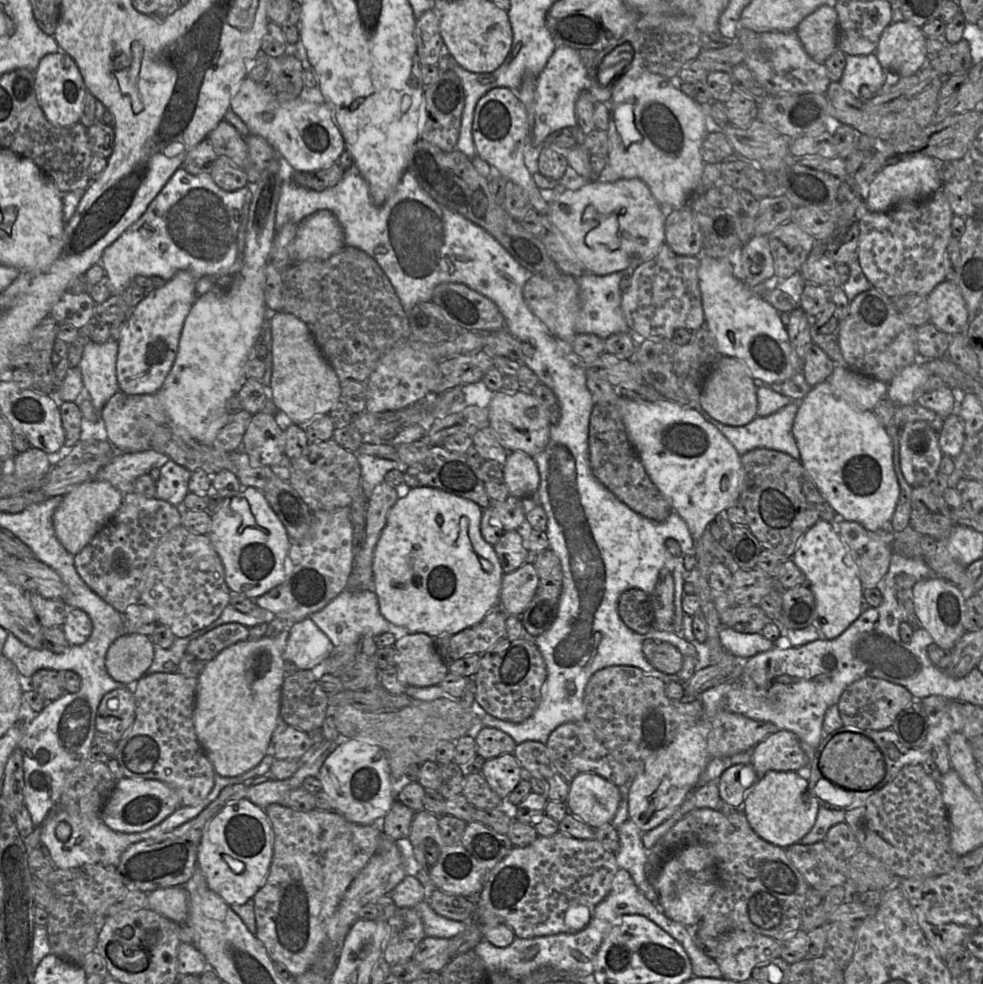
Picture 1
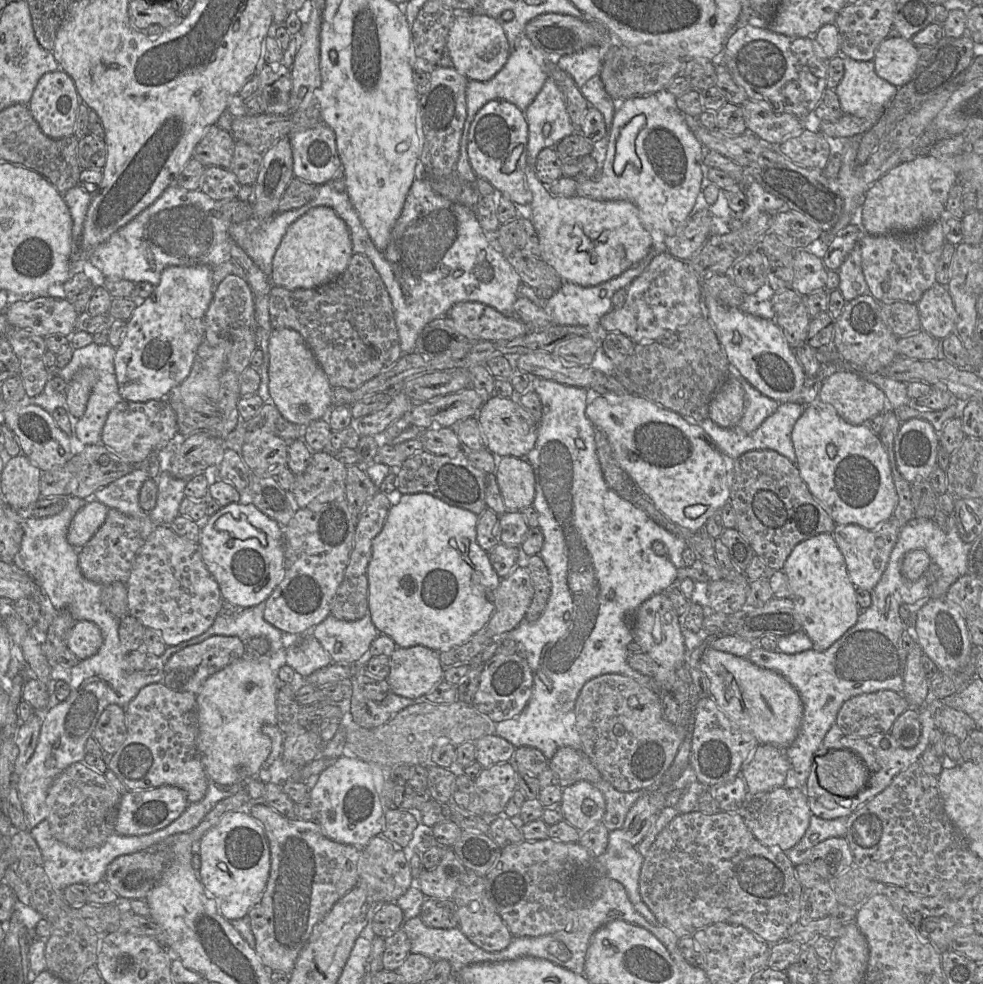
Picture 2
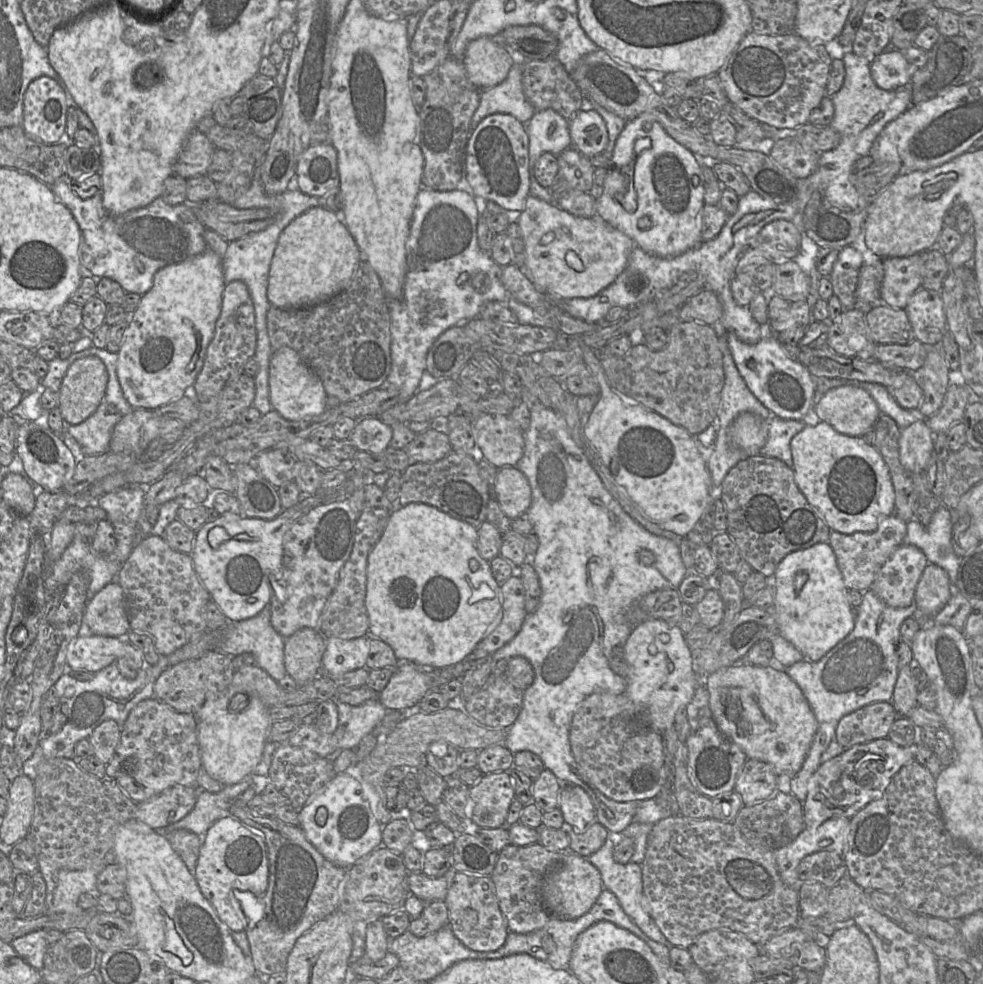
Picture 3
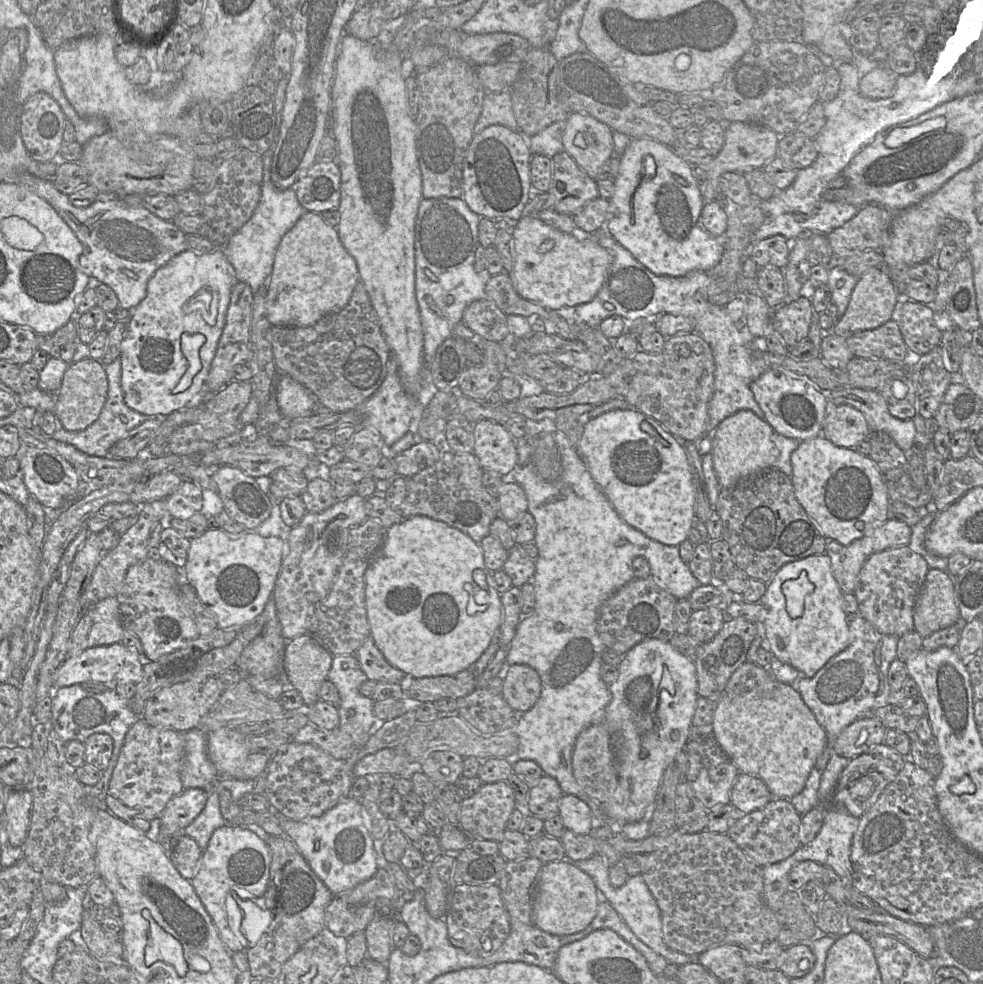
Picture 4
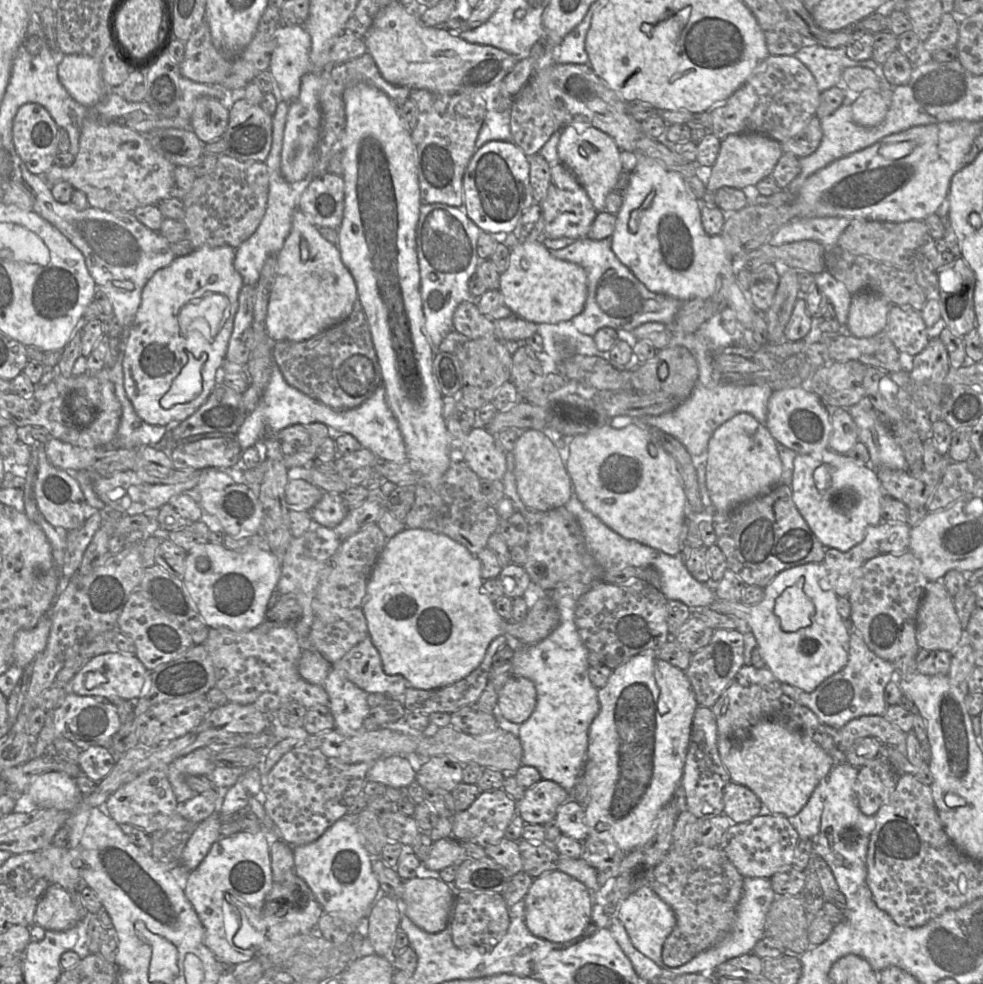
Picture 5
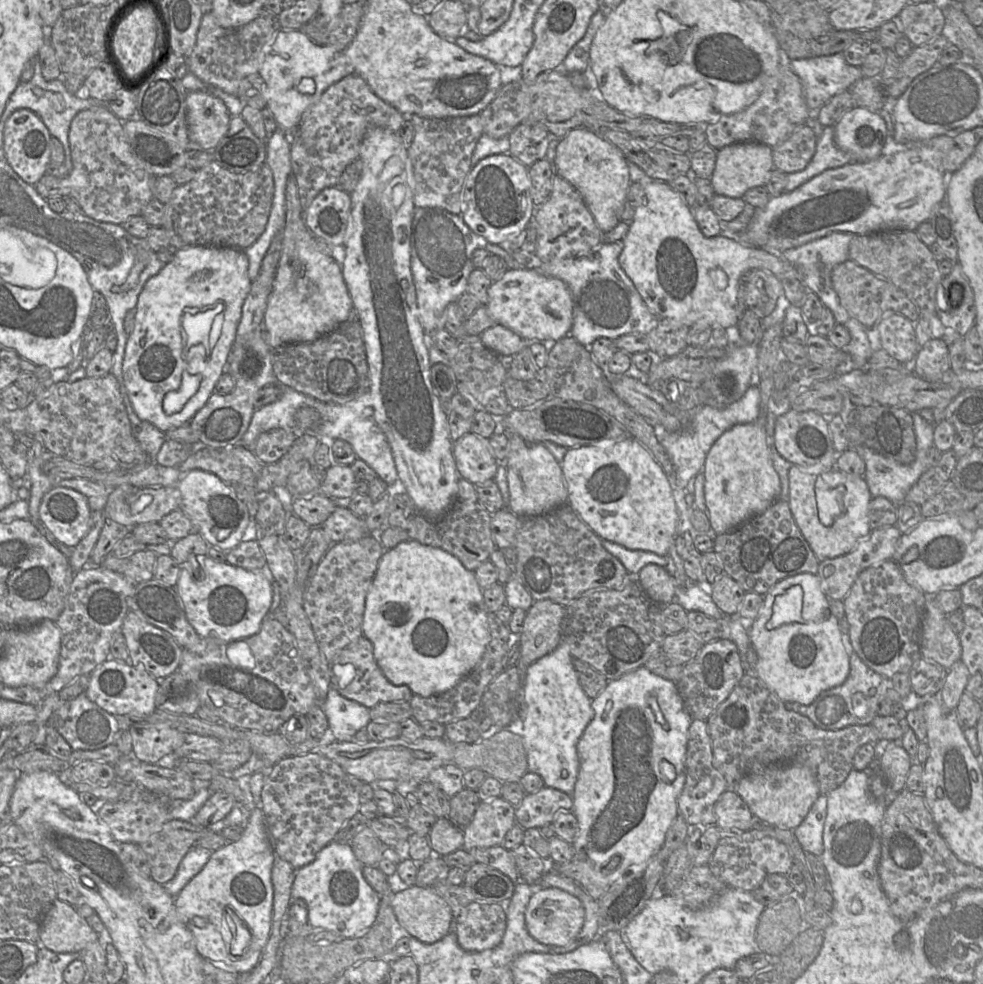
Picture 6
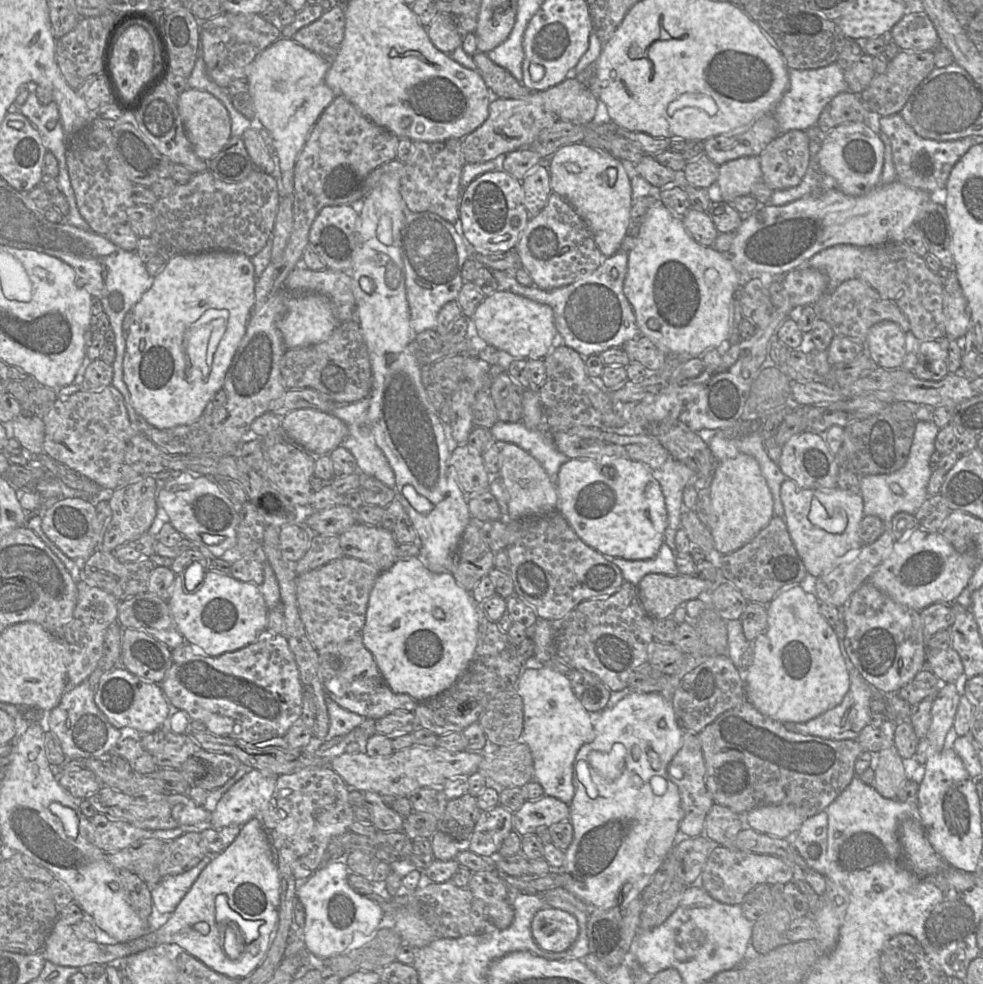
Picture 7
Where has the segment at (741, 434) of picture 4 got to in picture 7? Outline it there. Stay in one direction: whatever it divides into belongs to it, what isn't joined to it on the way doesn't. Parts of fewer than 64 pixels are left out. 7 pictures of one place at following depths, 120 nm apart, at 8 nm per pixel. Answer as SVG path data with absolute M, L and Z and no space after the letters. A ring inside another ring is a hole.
M750 455L717 461L709 484L710 516L708 527L715 549L722 555L732 553L749 543L770 522L773 498L757 461Z

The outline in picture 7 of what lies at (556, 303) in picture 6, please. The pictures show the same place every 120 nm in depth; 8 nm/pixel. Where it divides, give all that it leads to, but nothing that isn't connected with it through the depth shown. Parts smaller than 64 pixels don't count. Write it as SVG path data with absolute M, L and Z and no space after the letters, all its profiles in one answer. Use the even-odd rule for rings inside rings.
M497 290L486 296L470 319L487 345L505 351L515 359L544 359L552 347L562 343L552 308L511 292Z

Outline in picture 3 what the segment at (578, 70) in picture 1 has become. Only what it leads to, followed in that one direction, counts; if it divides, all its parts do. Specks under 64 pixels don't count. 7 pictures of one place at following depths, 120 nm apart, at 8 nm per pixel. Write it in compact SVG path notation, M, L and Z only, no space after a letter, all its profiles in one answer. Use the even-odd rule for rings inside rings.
M553 109L536 111L525 127L529 137L529 172L534 172L536 161L543 153L559 156L572 145L570 123Z

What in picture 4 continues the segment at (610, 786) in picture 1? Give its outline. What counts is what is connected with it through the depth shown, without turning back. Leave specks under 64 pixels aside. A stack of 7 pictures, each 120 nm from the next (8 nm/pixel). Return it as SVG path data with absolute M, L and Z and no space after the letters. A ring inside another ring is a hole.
M563 794L561 796L558 813L564 828L576 834L588 834L594 825L590 807L575 795Z

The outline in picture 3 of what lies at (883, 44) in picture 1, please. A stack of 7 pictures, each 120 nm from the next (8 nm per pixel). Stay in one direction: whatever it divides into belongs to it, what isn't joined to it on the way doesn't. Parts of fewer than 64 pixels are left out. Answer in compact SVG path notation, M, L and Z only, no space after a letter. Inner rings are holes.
M891 44L887 45L885 50L870 64L870 71L871 77L877 87L886 91L893 91L909 84L914 72L904 57L903 52L894 49Z

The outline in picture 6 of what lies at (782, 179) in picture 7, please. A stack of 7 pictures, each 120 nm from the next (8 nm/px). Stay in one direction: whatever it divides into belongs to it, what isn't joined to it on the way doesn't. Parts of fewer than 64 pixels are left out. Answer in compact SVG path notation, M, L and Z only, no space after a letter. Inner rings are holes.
M806 123L797 127L784 141L772 148L774 169L786 174L805 169L815 153L817 140Z

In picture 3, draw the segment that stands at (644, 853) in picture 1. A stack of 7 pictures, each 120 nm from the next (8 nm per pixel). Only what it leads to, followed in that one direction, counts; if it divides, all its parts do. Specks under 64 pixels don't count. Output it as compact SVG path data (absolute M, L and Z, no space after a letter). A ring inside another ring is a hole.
M609 835L605 843L588 860L599 870L603 888L611 891L618 899L624 912L631 920L652 940L671 948L669 941L665 938L659 927L647 911L645 897L643 894L642 867L632 861L626 864L617 863L614 860L614 847L618 842L618 836Z

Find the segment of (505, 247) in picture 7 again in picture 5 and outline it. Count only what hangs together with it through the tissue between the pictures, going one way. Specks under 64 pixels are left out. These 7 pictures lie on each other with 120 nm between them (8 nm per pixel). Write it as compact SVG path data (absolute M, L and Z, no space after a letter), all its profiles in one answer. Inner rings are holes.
M493 140L474 152L463 176L463 209L481 231L492 235L512 232L533 203L530 161L520 147Z

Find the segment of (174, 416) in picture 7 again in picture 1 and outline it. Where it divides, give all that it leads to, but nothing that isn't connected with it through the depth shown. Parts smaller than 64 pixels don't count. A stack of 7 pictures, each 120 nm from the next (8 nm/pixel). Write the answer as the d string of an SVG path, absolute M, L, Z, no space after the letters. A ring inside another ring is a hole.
M179 271L130 311L128 324L118 341L116 372L122 392L144 395L155 394L161 389L177 356L185 319L197 299L196 280L191 272Z

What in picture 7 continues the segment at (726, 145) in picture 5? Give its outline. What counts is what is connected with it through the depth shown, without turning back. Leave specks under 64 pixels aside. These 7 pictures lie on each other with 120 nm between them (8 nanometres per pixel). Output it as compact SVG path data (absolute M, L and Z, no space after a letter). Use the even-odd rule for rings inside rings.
M745 156L719 166L717 184L719 195L730 203L738 196L748 195L752 187L762 181L758 156Z

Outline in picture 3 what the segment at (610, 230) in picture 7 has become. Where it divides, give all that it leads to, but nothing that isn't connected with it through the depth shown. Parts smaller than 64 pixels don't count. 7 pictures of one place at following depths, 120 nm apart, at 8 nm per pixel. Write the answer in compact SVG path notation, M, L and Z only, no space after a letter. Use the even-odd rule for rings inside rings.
M584 107L570 123L572 146L588 158L600 154L609 142L606 122L592 107Z

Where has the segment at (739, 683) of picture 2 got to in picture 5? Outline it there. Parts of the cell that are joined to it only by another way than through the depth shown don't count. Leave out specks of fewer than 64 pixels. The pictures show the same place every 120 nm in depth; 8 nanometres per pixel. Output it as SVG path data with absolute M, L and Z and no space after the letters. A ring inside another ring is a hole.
M766 719L755 724L742 740L720 737L717 741L721 761L729 772L731 782L748 787L760 799L764 810L788 818L798 814L809 800L813 790L833 767L833 761L817 743L801 731L783 721Z

